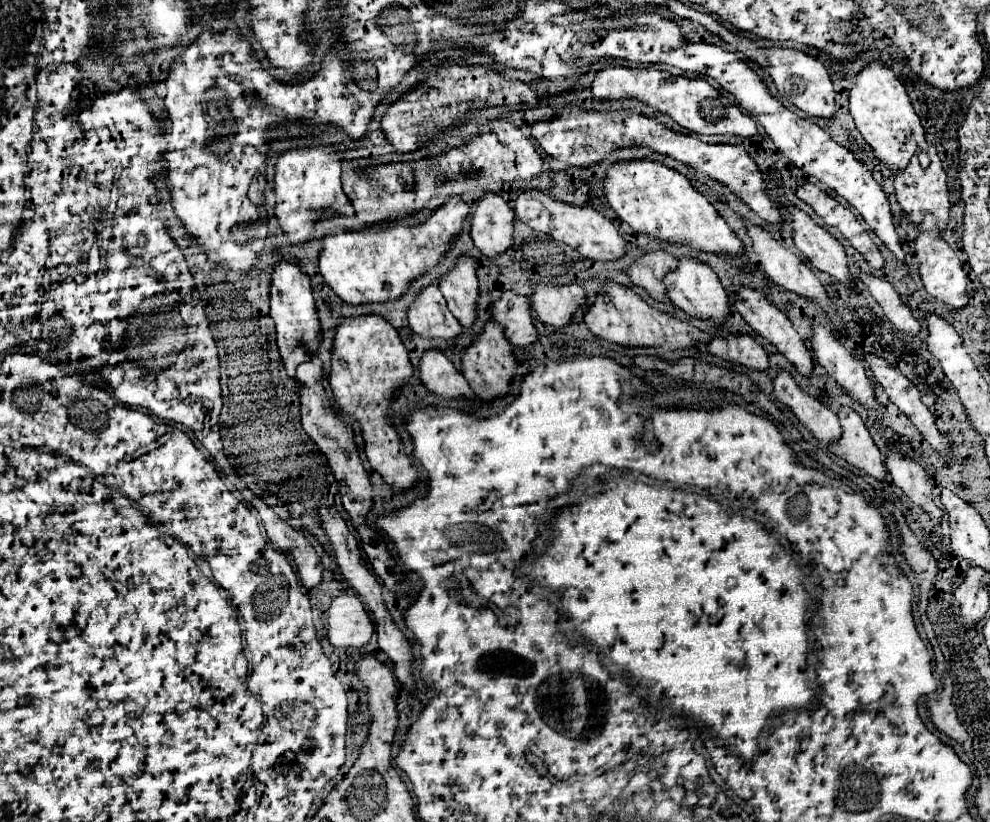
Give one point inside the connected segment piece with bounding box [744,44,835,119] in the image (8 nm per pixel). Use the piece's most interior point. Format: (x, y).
(800, 79)

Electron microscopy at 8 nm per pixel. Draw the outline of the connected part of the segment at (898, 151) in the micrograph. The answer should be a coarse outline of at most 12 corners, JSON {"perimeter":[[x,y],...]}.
{"perimeter":[[875,61],[849,107],[861,137],[893,173],[931,163],[903,83]]}

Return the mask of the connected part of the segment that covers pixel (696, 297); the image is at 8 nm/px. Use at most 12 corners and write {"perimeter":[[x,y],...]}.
{"perimeter":[[681,259],[663,283],[673,305],[723,325],[727,291],[705,263]]}

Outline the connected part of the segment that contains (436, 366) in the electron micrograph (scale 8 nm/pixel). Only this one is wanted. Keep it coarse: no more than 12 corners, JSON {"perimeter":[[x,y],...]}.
{"perimeter":[[425,351],[421,381],[445,399],[475,399],[441,351]]}

